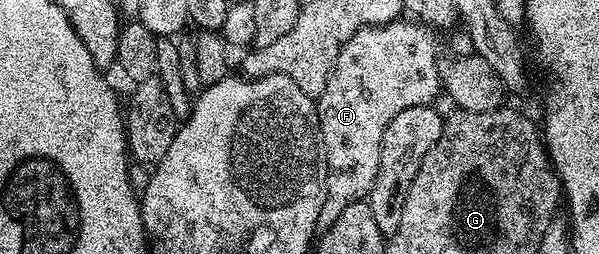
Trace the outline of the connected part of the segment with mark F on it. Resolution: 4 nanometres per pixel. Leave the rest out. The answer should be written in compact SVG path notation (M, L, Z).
M398 19L386 25L369 25L351 35L351 39L347 39L339 51L339 59L327 79L327 87L316 98L329 168L325 202L317 220L318 230L329 229L331 223L339 219L339 211L351 207L351 203L368 198L379 171L379 151L383 147L383 131L387 131L387 123L391 123L399 111L407 111L407 107L433 105L437 92L442 92L442 66L437 65L437 37L433 34L436 32L428 24L405 20Z

